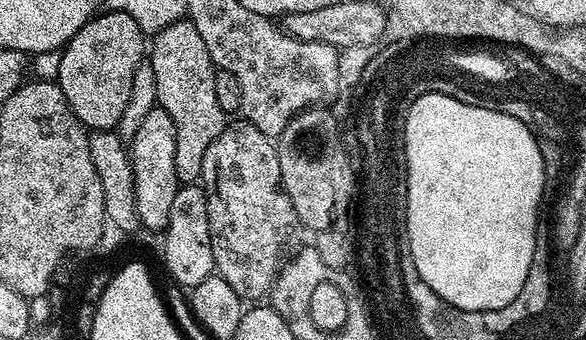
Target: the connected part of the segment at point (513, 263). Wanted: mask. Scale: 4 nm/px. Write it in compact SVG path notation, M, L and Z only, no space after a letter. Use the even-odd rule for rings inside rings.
M428 95L419 98L418 104L409 112L404 126L404 165L410 172L410 252L419 281L423 282L438 298L443 298L455 309L469 312L493 311L511 302L524 286L529 276L529 264L532 262L535 235L535 213L539 207L539 197L545 180L543 145L535 133L517 118L499 110L480 108L477 105L465 105L455 98Z

